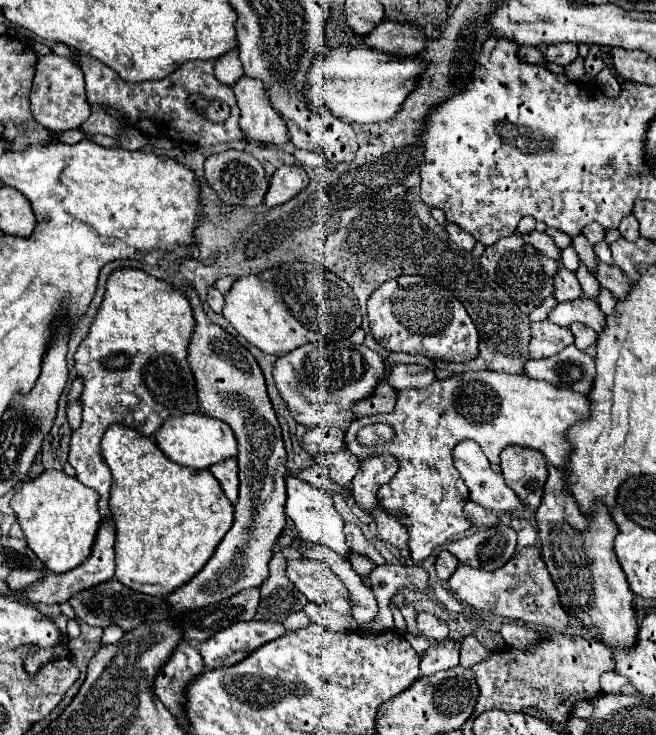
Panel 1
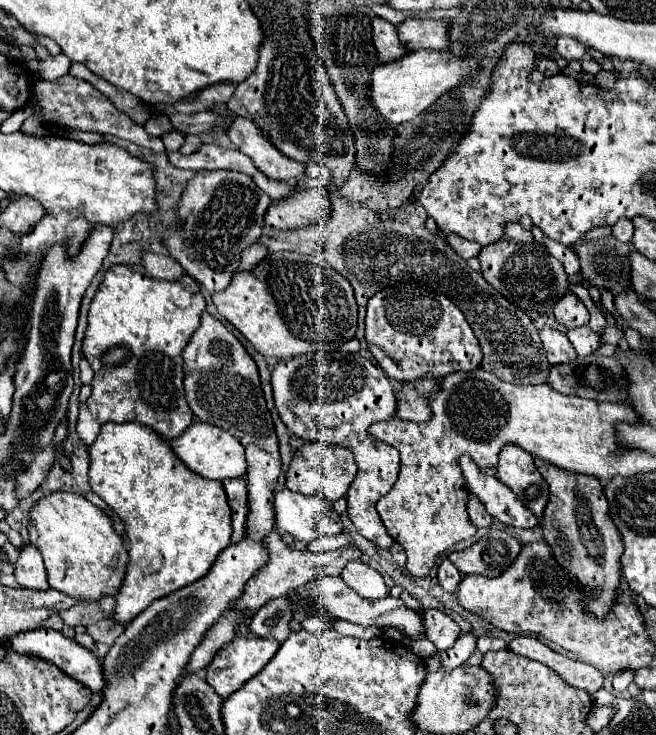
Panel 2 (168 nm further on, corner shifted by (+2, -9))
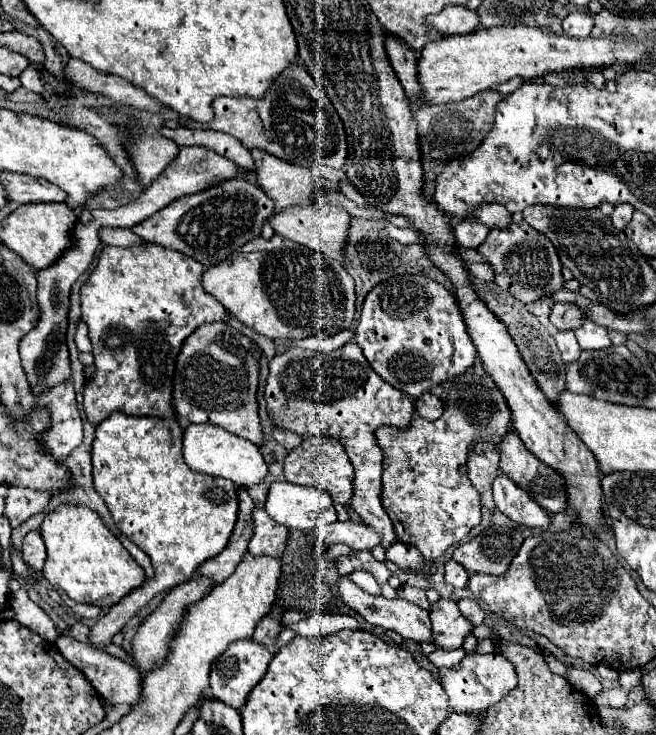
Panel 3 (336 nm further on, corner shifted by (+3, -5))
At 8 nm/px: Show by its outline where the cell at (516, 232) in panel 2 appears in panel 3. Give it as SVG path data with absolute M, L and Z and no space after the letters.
M487 204L487 206L481 206L479 212L477 212L477 220L481 224L485 224L487 228L509 228L509 224L513 222L511 220L511 212L507 212L505 208L501 208L501 204Z

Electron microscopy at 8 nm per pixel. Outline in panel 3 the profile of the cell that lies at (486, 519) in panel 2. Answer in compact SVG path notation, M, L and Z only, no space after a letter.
M473 442L469 462L467 462L467 478L471 480L473 488L481 496L481 506L489 512L495 510L493 494L491 494L491 482L499 474L499 446L493 448L493 444L477 444Z

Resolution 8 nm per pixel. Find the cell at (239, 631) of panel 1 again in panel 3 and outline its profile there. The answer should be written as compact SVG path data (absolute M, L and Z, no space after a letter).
M237 640L237 642L233 642L211 666L211 678L209 678L211 694L217 696L217 700L223 700L225 704L239 710L245 704L247 694L253 690L253 686L267 672L267 666L273 660L273 656L275 656L275 652L271 652L269 648L263 648L261 644L257 644L253 640Z

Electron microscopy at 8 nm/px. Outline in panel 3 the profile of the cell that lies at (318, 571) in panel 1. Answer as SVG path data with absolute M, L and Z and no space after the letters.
M341 576L337 580L337 588L339 588L339 594L341 594L341 600L351 608L355 610L361 618L365 618L369 624L373 626L381 626L385 630L395 630L397 634L401 634L405 640L415 640L415 642L433 642L431 638L431 620L429 620L429 610L423 610L421 606L417 604L411 604L407 600L401 600L401 598L383 598L383 596L371 596L369 592L363 592L357 584L351 582L349 576Z

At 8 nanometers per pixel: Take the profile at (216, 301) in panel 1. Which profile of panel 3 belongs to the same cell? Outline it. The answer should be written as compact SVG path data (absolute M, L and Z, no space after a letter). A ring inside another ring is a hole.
M229 178L211 184L203 192L187 194L173 200L169 206L137 224L133 232L137 232L137 236L141 236L147 242L177 250L179 254L189 256L201 262L205 268L209 268L229 260L231 254L235 254L243 244L257 238L261 226L273 214L273 208L275 202L265 192L261 192L259 186L249 184L245 178ZM185 234L187 244L183 240Z

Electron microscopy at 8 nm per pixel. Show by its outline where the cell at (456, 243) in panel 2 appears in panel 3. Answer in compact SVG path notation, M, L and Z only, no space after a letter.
M451 220L451 226L461 248L479 248L479 244L489 234L489 228L485 228L477 220Z

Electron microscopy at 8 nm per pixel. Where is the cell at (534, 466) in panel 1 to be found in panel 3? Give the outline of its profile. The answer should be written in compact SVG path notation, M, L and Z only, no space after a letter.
M509 432L505 436L505 440L501 440L501 464L499 470L501 474L505 474L507 478L511 478L519 488L523 488L545 512L563 512L567 508L567 500L565 500L565 484L561 480L561 476L553 470L549 470L549 466L539 464L539 460L529 454L529 450L525 448L525 444L521 442L521 438L517 436L517 432Z

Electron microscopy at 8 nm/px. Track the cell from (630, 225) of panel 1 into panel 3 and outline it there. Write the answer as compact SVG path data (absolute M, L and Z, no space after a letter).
M619 204L619 206L615 206L615 210L613 210L613 214L611 214L611 222L613 222L613 226L615 226L617 230L625 230L625 226L627 226L629 220L631 220L631 216L633 216L633 206L629 206L629 204Z

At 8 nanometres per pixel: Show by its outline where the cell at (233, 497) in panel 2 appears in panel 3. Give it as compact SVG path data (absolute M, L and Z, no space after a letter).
M237 486L237 498L239 498L239 518L237 518L237 524L235 524L235 530L227 548L221 554L209 558L199 570L199 574L213 578L215 584L223 582L241 564L249 546L249 538L253 536L255 502L249 496L245 486Z

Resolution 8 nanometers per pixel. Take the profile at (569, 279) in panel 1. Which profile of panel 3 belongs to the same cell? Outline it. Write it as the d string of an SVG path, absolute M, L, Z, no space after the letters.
M557 302L551 308L551 322L557 326L557 330L577 330L585 322L585 312L577 304L569 302Z

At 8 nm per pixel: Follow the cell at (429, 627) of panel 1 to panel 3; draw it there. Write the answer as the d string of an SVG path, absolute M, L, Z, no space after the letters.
M439 598L431 606L431 624L433 624L433 640L437 648L443 650L461 648L465 636L473 630L473 626L461 616L457 604L445 598Z

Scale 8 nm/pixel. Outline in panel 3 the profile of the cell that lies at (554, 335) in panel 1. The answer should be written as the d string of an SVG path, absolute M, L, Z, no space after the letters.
M567 330L567 332L555 332L553 338L555 338L555 342L557 342L557 348L559 348L559 352L561 352L561 358L563 358L567 364L579 358L581 348L577 346L575 334L573 334L571 330Z

